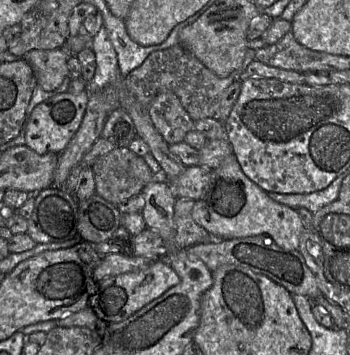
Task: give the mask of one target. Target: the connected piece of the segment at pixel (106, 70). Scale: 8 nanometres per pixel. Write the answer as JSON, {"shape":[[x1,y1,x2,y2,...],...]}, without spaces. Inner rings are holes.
{"shape":[[104,26,93,37,90,45,96,57,96,70,87,91,100,91,106,85,113,85,121,76,117,54]]}

